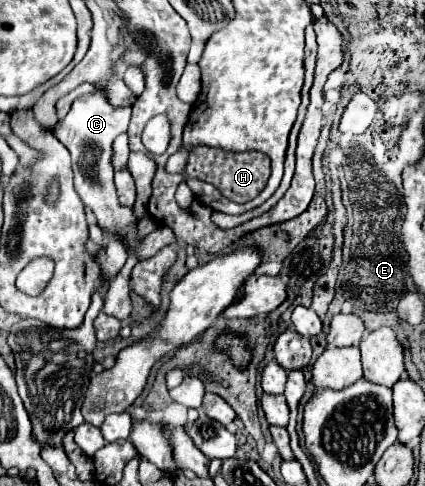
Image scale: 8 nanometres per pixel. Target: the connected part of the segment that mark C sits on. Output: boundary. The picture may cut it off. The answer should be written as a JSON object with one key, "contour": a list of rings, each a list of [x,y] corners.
{"contour":[[[97,90],[95,94],[85,94],[79,102],[73,102],[69,114],[57,122],[53,128],[55,138],[71,152],[73,158],[73,174],[75,174],[75,190],[89,206],[95,216],[97,224],[103,232],[119,236],[131,254],[137,256],[137,260],[147,260],[153,258],[161,248],[169,246],[175,242],[175,234],[169,226],[159,226],[147,236],[139,238],[139,228],[137,222],[131,222],[131,208],[121,206],[115,194],[115,184],[113,184],[113,166],[111,166],[111,144],[113,140],[127,132],[131,120],[131,108],[115,108],[107,102],[105,94]]]}

